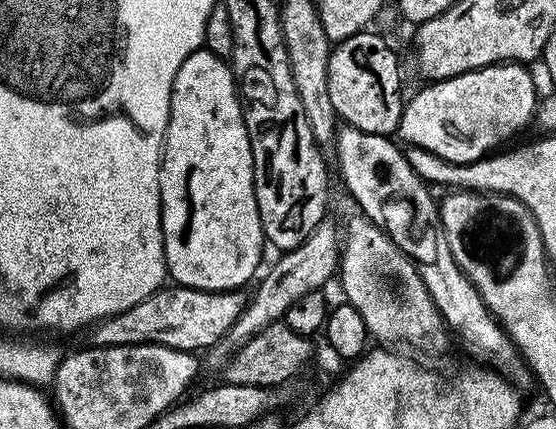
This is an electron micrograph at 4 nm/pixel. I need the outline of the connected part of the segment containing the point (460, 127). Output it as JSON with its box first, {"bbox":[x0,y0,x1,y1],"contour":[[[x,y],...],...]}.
{"bbox":[397,61,540,163],"contour":[[[517,61],[494,63],[468,73],[460,73],[451,79],[427,82],[414,96],[405,100],[397,134],[402,135],[403,144],[419,147],[428,153],[452,163],[472,163],[488,156],[497,148],[497,143],[513,137],[517,131],[525,129],[535,118],[540,102],[540,94],[534,88],[534,79],[527,68]]]}

